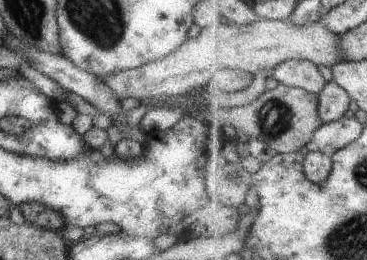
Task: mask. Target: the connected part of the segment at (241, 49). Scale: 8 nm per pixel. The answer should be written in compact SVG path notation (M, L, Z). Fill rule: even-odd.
M205 17L201 20L201 33L195 37L188 37L187 40L169 55L165 55L163 59L145 63L141 67L133 69L125 69L125 71L117 71L113 75L105 75L101 77L101 81L107 85L107 89L117 97L117 99L135 99L138 102L147 97L163 97L163 95L183 95L195 87L207 84L210 73L218 70L222 73L225 70L233 69L254 75L261 70L270 70L271 72L277 65L281 65L283 61L291 60L308 60L317 66L324 66L333 69L337 63L347 62L345 51L341 51L341 39L344 37L339 33L329 31L329 27L325 27L325 23L315 21L304 25L301 23L293 23L293 19L287 20L265 20L259 19L255 23L249 25L231 24L226 20L219 18Z

